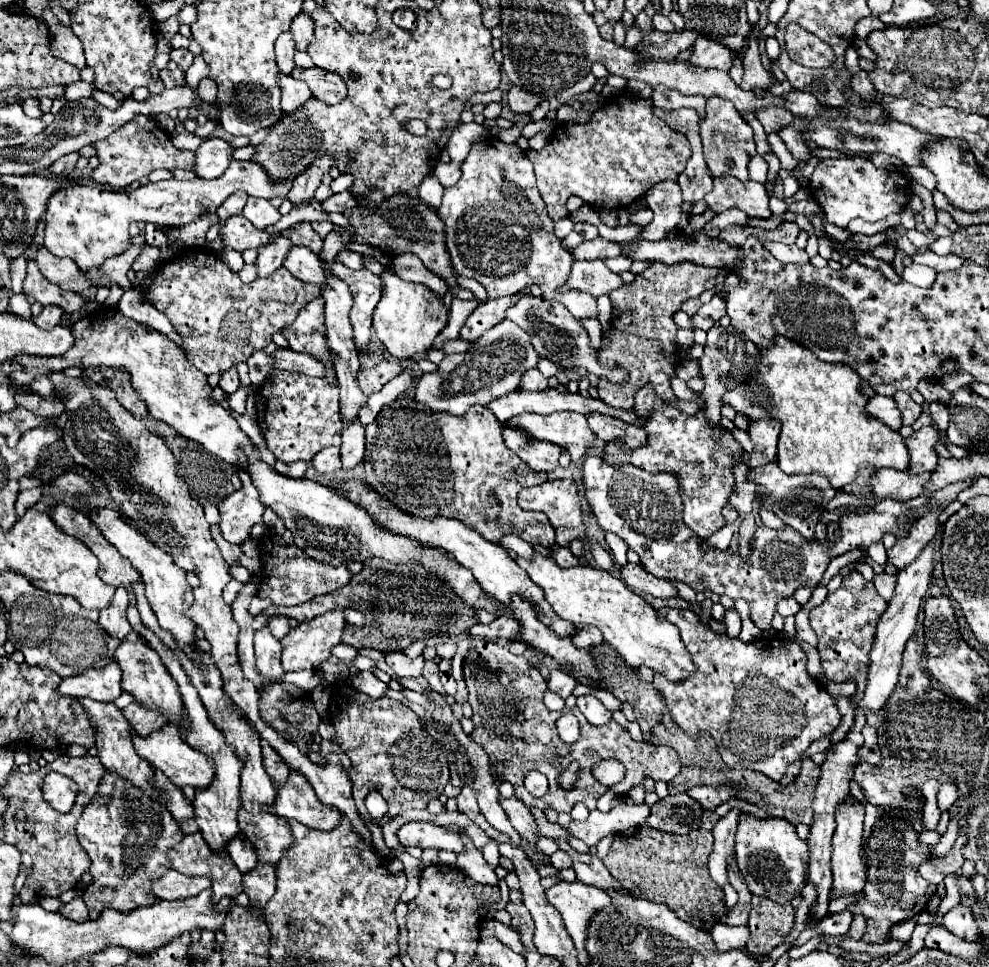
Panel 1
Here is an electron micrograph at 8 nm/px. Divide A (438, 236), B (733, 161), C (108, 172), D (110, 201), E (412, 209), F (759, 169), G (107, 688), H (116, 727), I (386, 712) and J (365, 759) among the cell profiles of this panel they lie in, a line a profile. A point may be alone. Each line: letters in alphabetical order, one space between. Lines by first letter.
A E
B
C
D
F
G
H
I J

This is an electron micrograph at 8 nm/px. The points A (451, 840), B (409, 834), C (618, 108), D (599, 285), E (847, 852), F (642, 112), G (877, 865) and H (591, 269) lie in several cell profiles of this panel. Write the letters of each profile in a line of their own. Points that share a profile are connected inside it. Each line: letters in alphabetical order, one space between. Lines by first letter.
A B
C F
D H
E
G

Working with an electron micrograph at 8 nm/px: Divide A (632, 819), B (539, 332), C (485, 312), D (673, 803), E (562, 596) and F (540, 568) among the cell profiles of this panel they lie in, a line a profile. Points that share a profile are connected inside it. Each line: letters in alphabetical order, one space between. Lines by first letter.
A
B
C
D
E F

